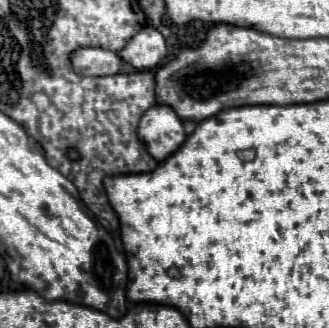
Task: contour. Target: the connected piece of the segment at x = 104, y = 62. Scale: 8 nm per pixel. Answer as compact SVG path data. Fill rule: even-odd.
M79 48L71 54L71 66L81 76L109 76L119 72L121 58L103 48Z

